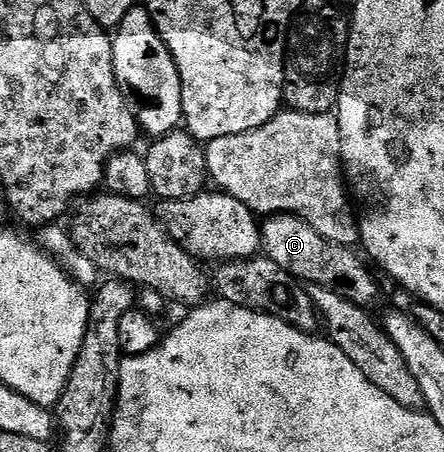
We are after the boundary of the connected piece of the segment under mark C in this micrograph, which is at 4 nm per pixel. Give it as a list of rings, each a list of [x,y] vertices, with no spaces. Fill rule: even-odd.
[[[295,215],[269,216],[263,222],[261,228],[265,256],[275,261],[286,272],[292,273],[303,284],[332,289],[332,293],[340,293],[340,297],[344,297],[348,301],[367,309],[373,308],[372,305],[377,301],[378,295],[380,299],[379,280],[377,278],[374,280],[375,272],[373,270],[370,272],[366,268],[367,260],[357,250],[341,247],[324,237],[320,237],[320,233],[316,233],[316,229],[312,225],[308,225],[308,221],[304,221]]]

